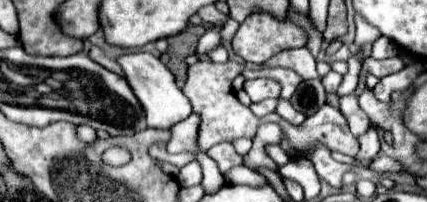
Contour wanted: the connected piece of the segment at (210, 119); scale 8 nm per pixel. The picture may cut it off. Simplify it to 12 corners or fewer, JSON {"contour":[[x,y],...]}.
{"contour":[[197,61],[183,93],[201,115],[199,147],[255,137],[261,119],[231,81],[262,65]]}

